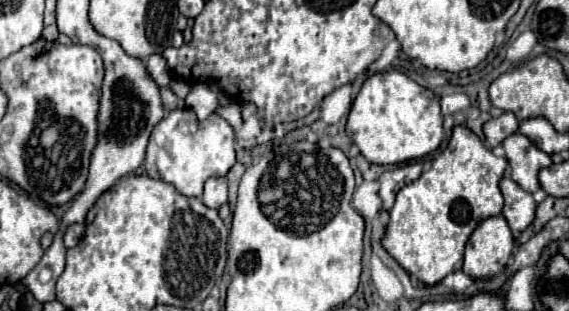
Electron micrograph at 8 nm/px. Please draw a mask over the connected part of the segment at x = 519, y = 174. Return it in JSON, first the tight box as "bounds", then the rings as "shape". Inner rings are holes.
{"bounds":[502,132,552,192],"shape":[[[518,132],[508,136],[502,146],[512,170],[512,180],[518,182],[526,192],[538,190],[538,170],[552,164],[550,156],[546,156],[546,152],[538,150],[526,136]]]}

